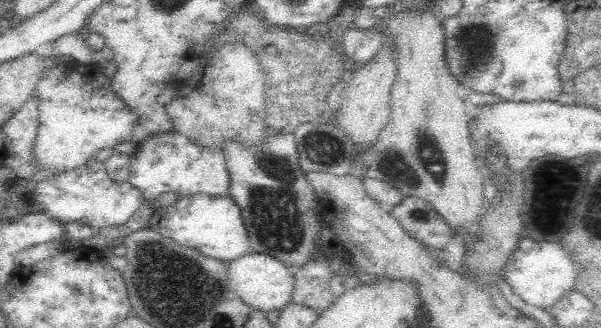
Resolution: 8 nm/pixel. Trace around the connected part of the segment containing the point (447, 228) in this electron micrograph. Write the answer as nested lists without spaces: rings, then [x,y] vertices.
[[[404,197],[392,211],[407,234],[422,244],[442,249],[451,239],[452,227],[429,205],[417,197]]]

